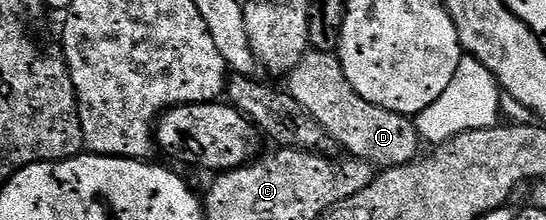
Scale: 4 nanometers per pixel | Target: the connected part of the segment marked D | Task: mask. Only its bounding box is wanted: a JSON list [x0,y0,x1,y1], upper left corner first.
[287,51,422,170]

